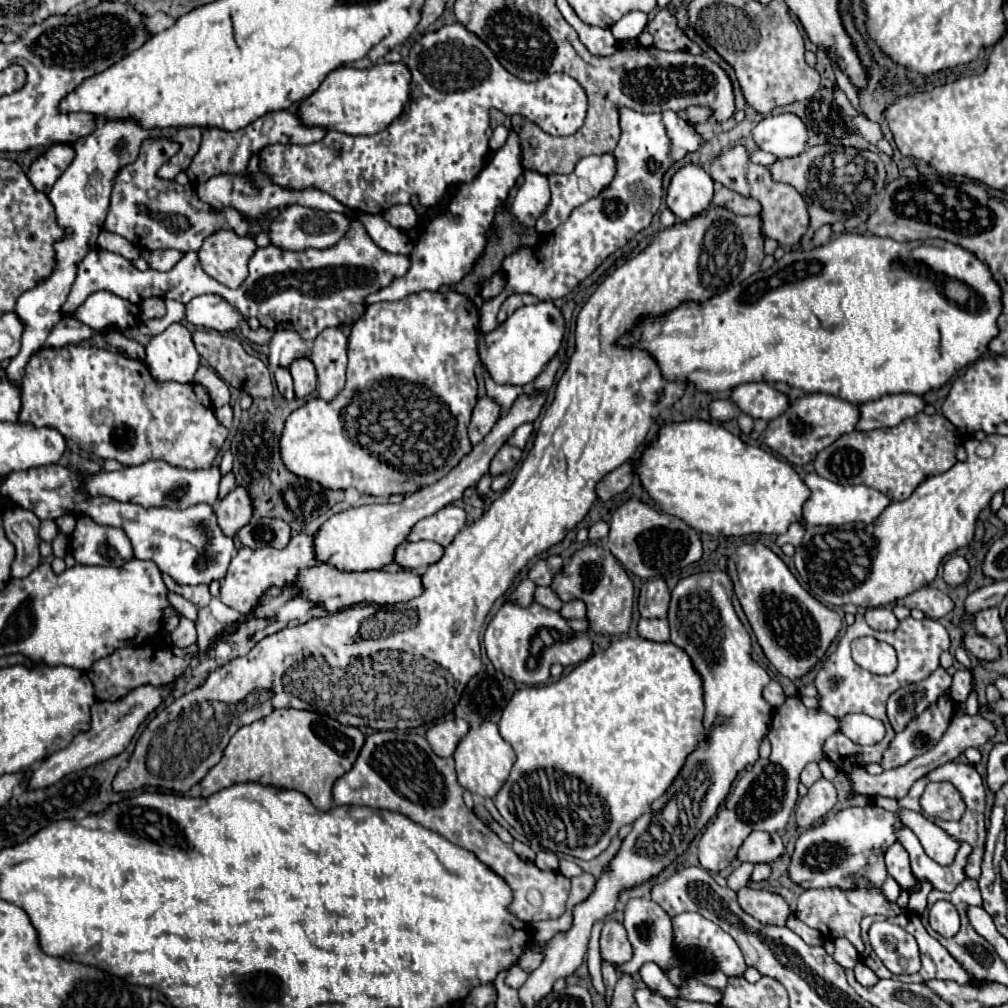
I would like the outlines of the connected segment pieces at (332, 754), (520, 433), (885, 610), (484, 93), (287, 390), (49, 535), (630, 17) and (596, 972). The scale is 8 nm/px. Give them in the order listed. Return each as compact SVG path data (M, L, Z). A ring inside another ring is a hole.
M275 709L265 719L243 725L231 737L223 759L201 781L201 795L209 797L235 783L255 781L301 791L317 809L329 811L333 805L331 787L353 767L363 743L365 733L359 727L341 725L339 721L315 711Z
M531 423L519 425L519 427L513 431L513 435L507 439L507 443L509 443L509 445L513 445L513 447L523 449L523 447L525 447L525 443L527 443L527 439L529 439L529 435L531 435L531 431L533 431L533 425L531 425Z
M889 607L867 609L865 611L865 621L871 629L877 629L877 631L893 631L899 625L899 621L895 619L895 615L891 613Z
M461 23L443 25L437 31L425 33L409 51L405 61L411 71L411 99L403 113L381 133L351 137L339 131L327 131L325 137L311 145L269 145L259 151L259 167L271 179L271 183L301 191L319 189L329 193L343 205L359 213L383 213L397 203L419 201L425 207L437 205L451 185L461 185L473 181L483 169L489 157L489 111L499 109L505 115L523 115L535 125L539 125L549 135L573 135L585 121L587 101L585 91L573 77L563 73L552 73L541 77L541 81L525 83L517 81L509 71L505 71L491 49L473 33L469 33ZM563 89L563 109L553 99Z
M277 367L275 371L275 381L277 381L277 389L281 391L281 395L285 399L293 399L293 379L291 379L291 373L285 369L285 367Z
M43 521L43 523L41 523L41 531L39 531L39 535L41 535L43 541L51 543L51 541L57 537L57 533L59 533L59 529L57 529L55 521Z
M633 11L633 13L627 13L625 17L621 17L621 21L615 23L611 27L611 33L621 43L625 39L637 39L639 33L645 29L645 25L647 25L647 15L641 13L641 11Z
M599 921L593 927L593 933L591 933L591 939L589 939L589 949L587 949L589 977L591 977L591 983L593 983L593 987L595 987L595 991L599 995L603 995L603 991L605 991L603 979L601 979L601 955L599 955L599 933L601 933L601 925L603 925L603 921Z

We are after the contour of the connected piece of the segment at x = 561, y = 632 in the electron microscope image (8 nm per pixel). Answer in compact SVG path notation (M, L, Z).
M505 603L487 625L483 643L495 671L501 671L505 677L523 685L543 685L549 681L551 665L577 665L593 653L587 633L573 633L557 611L537 603L527 609Z

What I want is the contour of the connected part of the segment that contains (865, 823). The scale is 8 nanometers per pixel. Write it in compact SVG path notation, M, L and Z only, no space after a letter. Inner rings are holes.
M877 805L847 807L823 825L801 833L791 857L789 877L803 889L851 889L853 883L855 889L881 889L887 879L883 855L897 841L899 825L901 821L895 811L885 811Z

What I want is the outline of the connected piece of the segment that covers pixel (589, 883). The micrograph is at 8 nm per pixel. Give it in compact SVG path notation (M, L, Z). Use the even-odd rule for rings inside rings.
M581 873L579 877L573 877L567 905L575 905L575 899L589 897L589 893L593 891L593 885L595 885L595 877L591 873Z

